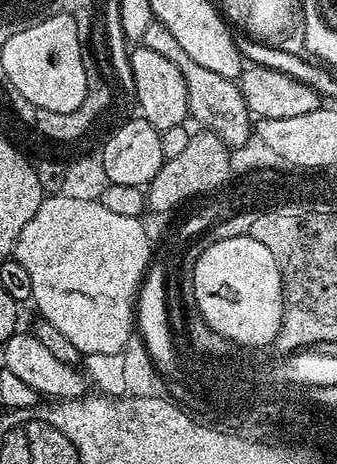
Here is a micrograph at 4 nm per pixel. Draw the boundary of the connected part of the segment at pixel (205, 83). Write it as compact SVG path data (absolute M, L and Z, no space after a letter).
M152 20L140 44L141 47L148 50L156 50L156 54L168 58L168 62L172 62L178 67L184 78L190 116L198 119L202 123L199 125L203 129L215 132L217 136L221 137L227 147L231 149L241 147L242 140L246 138L246 123L252 117L250 107L244 102L244 94L240 90L237 80L224 78L224 74L215 74L213 70L204 70L204 66L200 66L200 62L188 58L184 46L180 46L180 42L176 42L176 38L172 38L168 26L164 26L159 20Z

